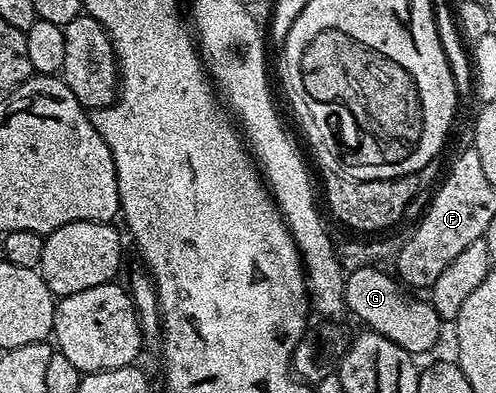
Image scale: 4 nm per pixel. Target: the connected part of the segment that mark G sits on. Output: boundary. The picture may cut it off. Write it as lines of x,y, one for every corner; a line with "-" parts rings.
377,266
356,268
345,276
344,282
344,304
364,323
371,332
382,334
384,338
390,339
394,344
402,347
407,353
419,355
430,350
440,337
442,322
440,316
434,311
431,302
427,300
410,299
408,292
394,277
393,279
382,272

